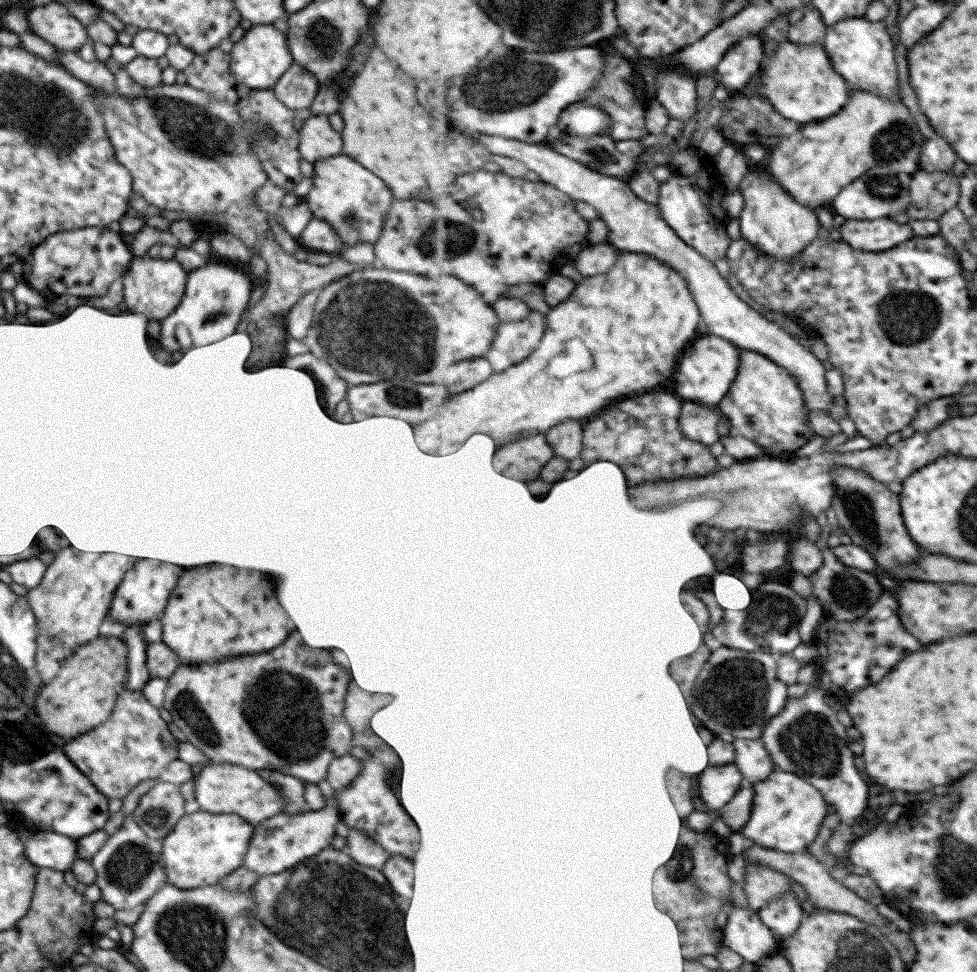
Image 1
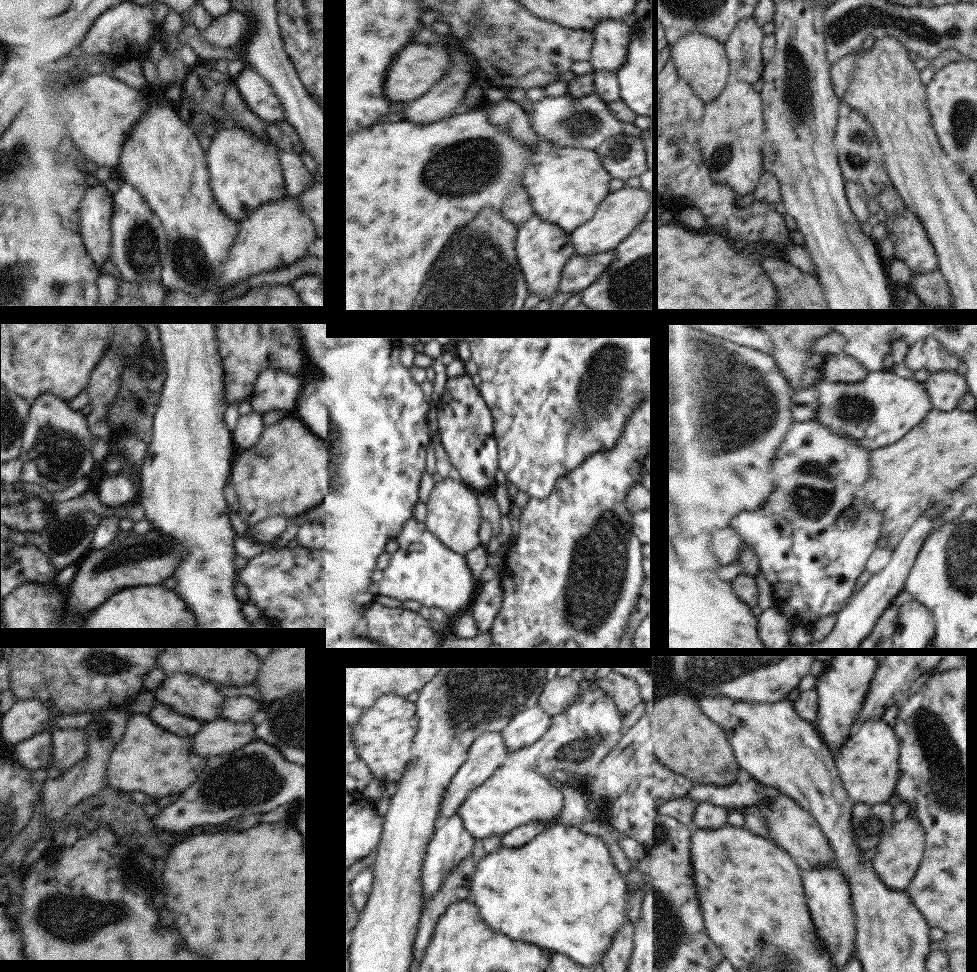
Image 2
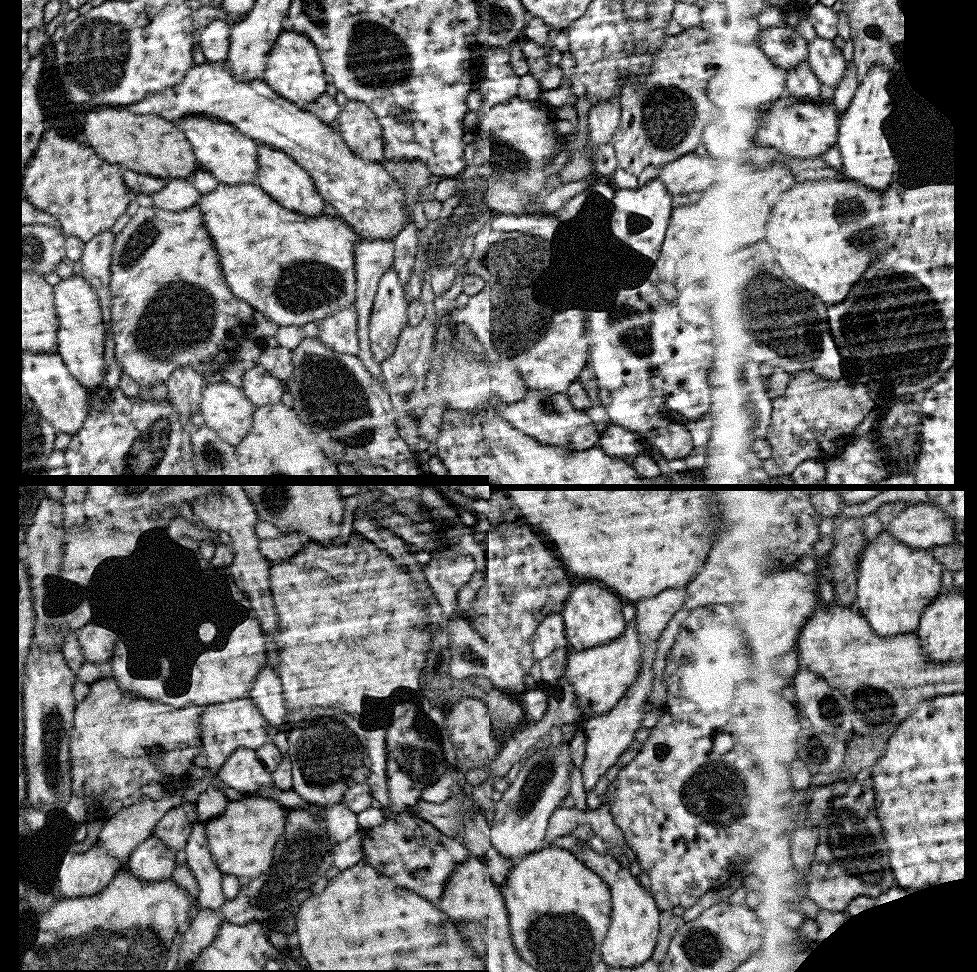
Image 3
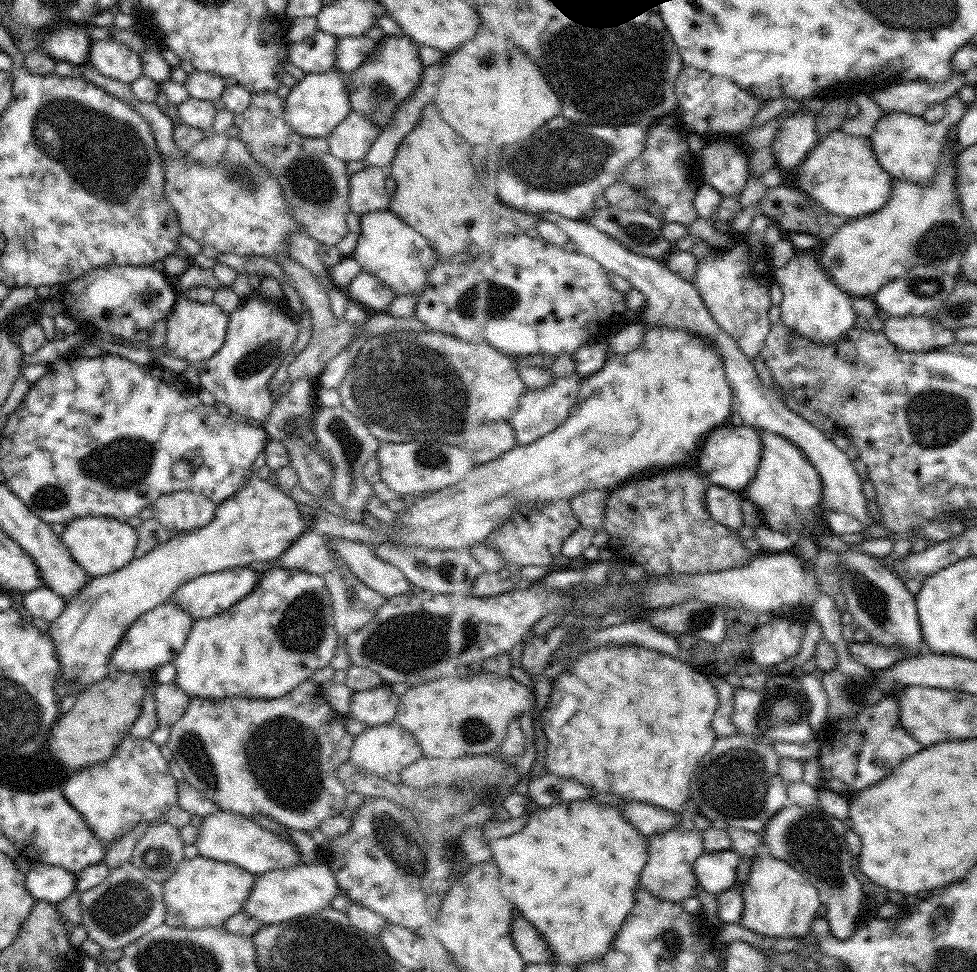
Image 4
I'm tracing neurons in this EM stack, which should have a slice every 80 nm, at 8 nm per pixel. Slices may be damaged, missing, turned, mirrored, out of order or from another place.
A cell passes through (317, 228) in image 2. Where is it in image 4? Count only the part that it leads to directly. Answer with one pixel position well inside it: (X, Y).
(915, 99)

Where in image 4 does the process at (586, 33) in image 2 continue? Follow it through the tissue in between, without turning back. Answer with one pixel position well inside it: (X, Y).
(40, 958)

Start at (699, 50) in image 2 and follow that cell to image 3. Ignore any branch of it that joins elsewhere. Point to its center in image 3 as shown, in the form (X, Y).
(226, 409)

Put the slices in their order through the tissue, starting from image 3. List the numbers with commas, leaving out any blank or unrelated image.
3, 4, 1, 2

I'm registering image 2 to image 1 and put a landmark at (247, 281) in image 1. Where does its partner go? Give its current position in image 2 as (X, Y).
(464, 616)

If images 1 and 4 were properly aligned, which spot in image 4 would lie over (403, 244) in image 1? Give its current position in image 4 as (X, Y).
(443, 307)

